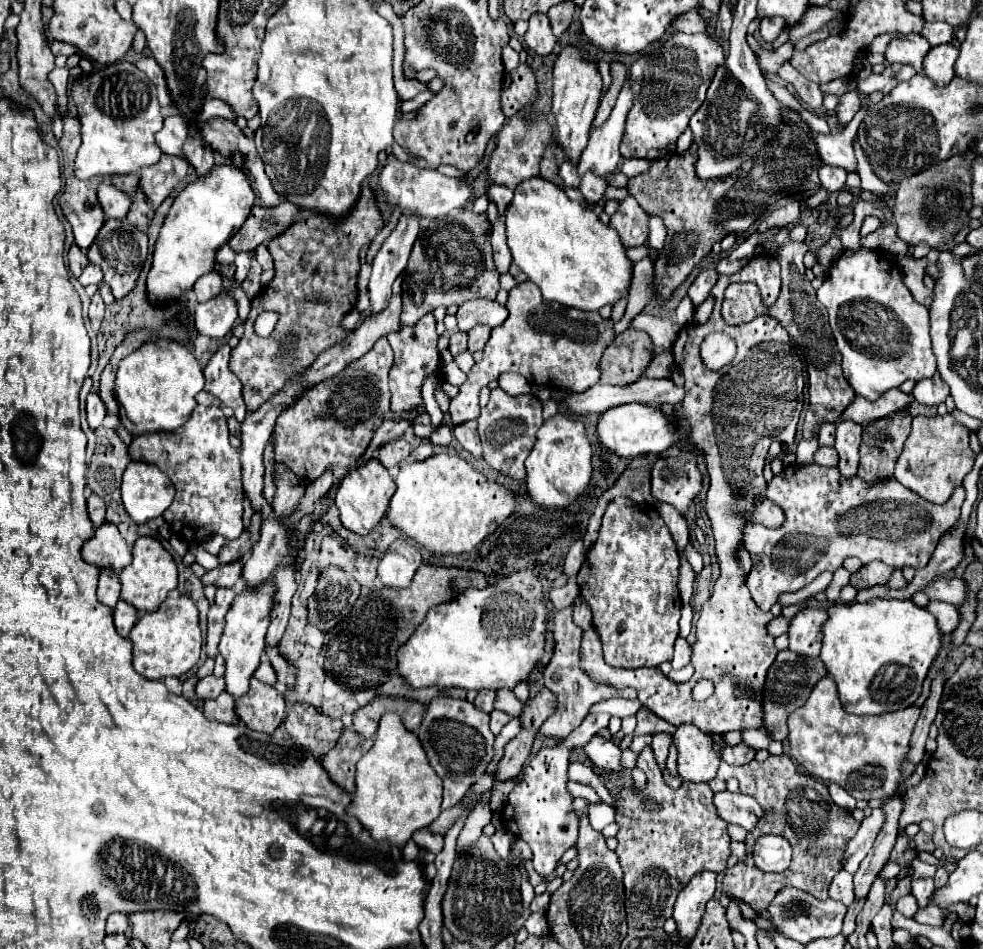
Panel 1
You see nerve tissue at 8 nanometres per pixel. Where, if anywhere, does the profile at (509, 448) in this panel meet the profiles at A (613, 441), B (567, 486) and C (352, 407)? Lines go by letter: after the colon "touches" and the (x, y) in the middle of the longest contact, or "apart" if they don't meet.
A: apart
B: touches (529, 452)
C: apart

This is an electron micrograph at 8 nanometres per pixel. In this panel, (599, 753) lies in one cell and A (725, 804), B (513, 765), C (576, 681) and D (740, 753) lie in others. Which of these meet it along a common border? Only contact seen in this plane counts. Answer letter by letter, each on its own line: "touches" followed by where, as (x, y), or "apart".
A: apart
B: apart
C: apart
D: apart

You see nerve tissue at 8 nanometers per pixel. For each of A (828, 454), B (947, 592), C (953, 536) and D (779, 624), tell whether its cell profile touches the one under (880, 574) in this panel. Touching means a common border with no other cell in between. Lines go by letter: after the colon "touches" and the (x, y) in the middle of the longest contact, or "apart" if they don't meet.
A: apart
B: apart
C: touches (871, 587)
D: apart

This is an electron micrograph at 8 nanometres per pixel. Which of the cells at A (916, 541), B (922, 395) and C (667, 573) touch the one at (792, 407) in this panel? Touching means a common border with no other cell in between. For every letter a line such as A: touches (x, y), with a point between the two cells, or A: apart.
A: touches (761, 523)
B: apart
C: touches (615, 666)

